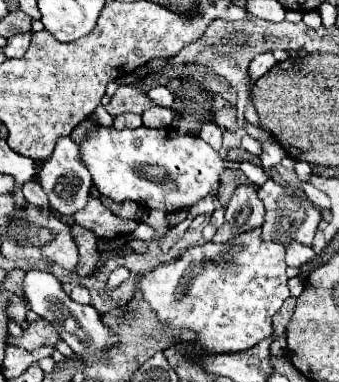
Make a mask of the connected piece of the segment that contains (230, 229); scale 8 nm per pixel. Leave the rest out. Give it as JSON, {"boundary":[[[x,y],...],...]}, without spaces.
{"boundary":[[[239,185],[229,205],[225,207],[225,225],[217,229],[217,235],[213,237],[213,241],[215,243],[229,241],[243,231],[261,227],[263,215],[265,215],[265,207],[263,207],[263,201],[257,197],[257,187]]]}

